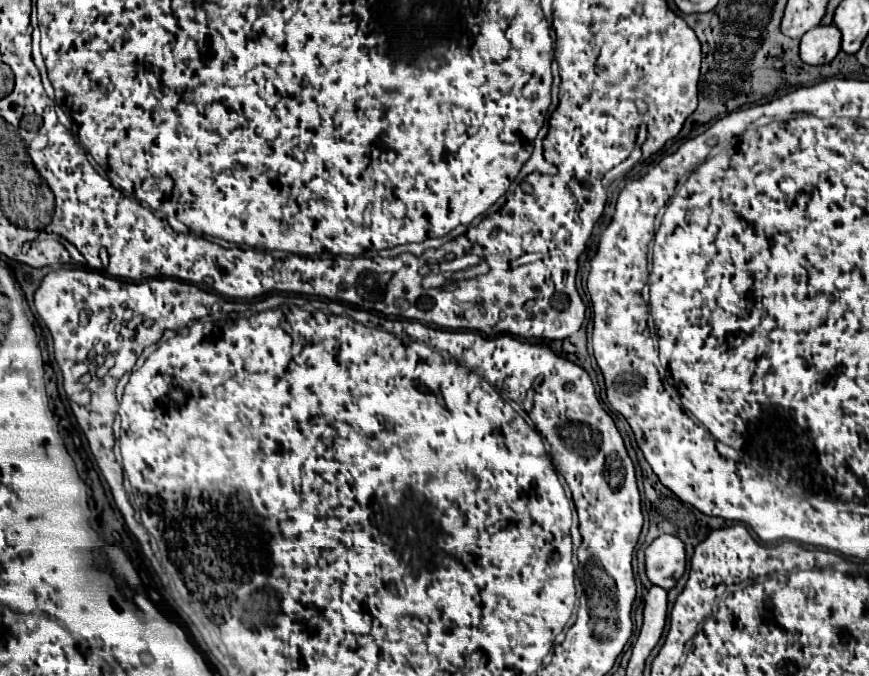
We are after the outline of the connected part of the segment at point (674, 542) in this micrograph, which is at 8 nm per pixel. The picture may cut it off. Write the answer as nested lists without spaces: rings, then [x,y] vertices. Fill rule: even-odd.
[[[674,535],[656,537],[644,551],[646,557],[646,577],[656,587],[666,587],[668,591],[676,585],[686,569],[684,543]]]

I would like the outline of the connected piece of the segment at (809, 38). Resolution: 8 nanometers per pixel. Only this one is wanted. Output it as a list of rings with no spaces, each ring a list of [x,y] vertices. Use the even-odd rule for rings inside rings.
[[[818,25],[800,39],[800,59],[808,65],[826,65],[840,51],[840,31],[836,25]]]

